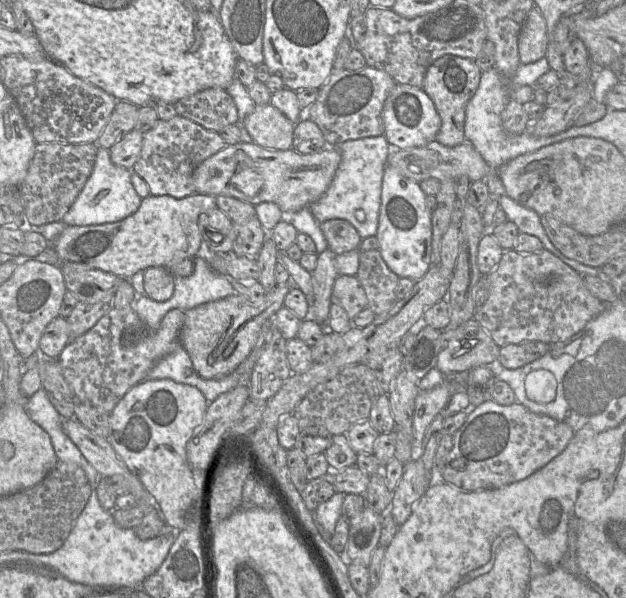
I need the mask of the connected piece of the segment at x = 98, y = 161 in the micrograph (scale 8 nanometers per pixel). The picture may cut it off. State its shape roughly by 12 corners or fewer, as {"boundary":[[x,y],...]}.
{"boundary":[[98,147],[93,170],[62,221],[32,227],[50,244],[66,226],[119,222],[142,201],[132,170]]}

